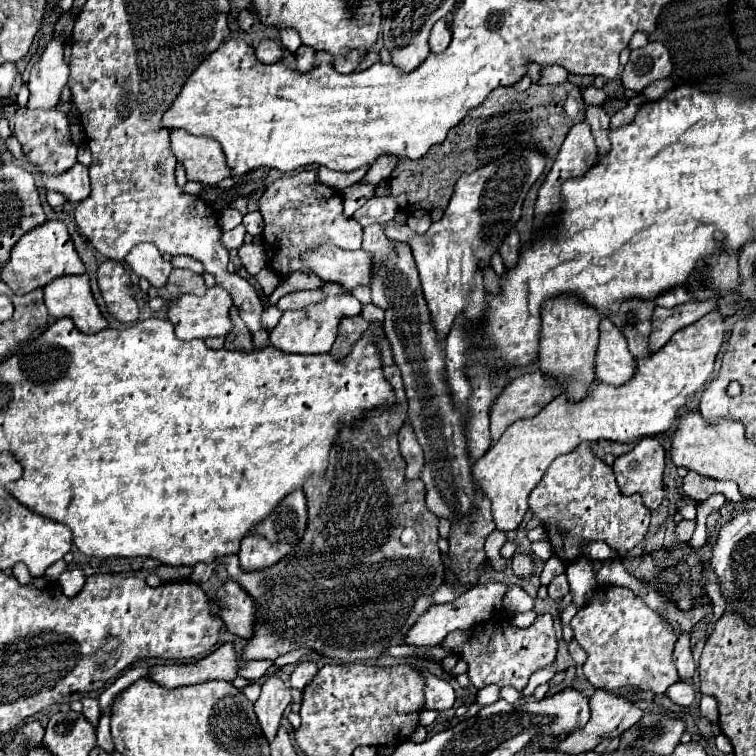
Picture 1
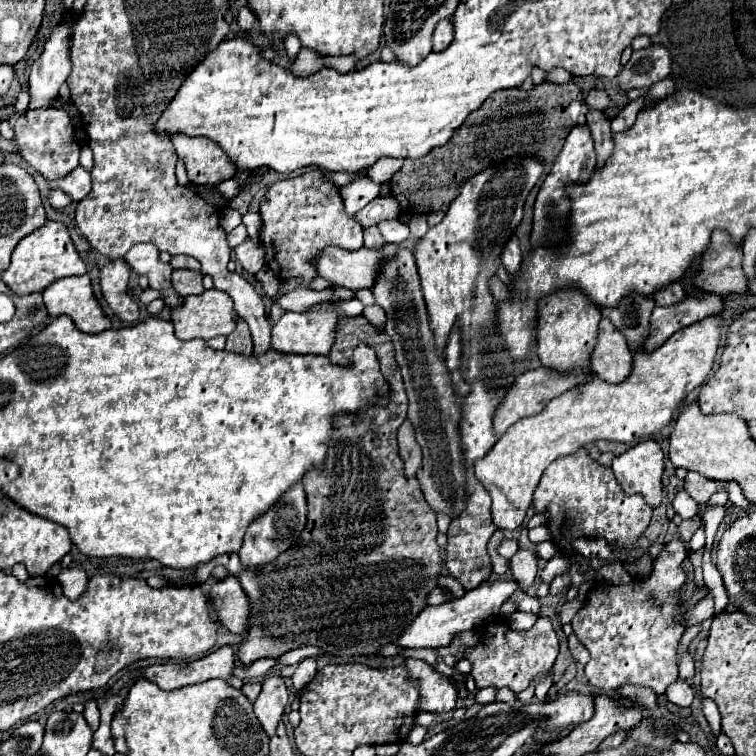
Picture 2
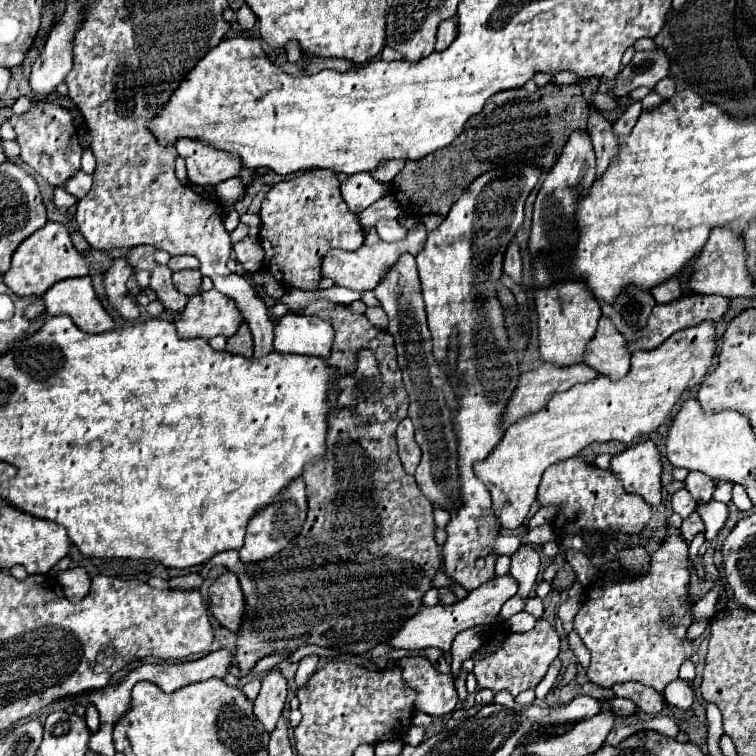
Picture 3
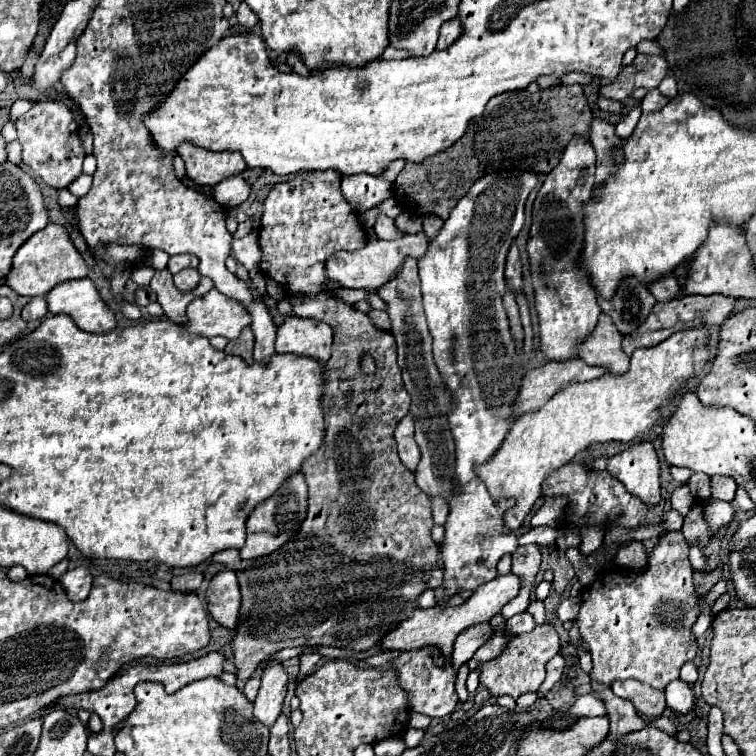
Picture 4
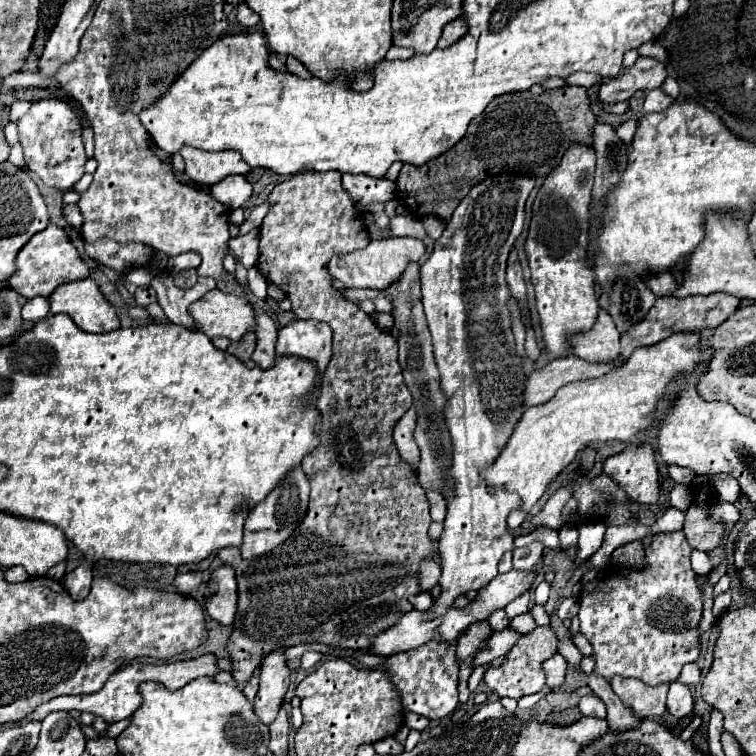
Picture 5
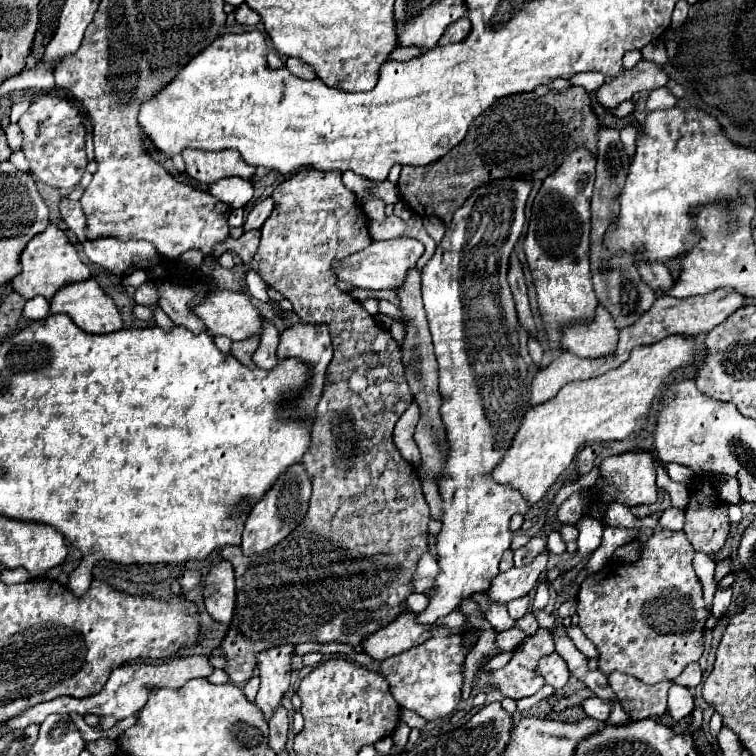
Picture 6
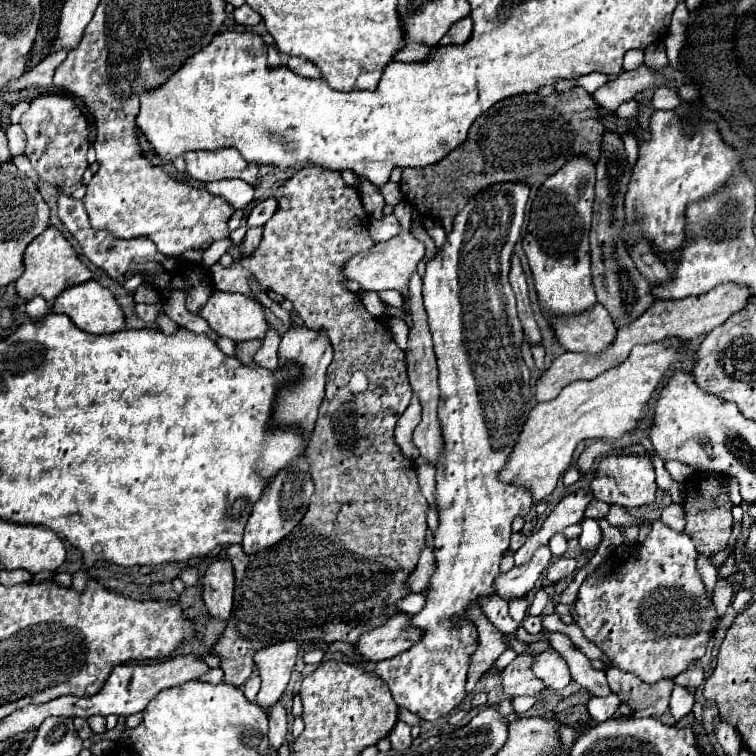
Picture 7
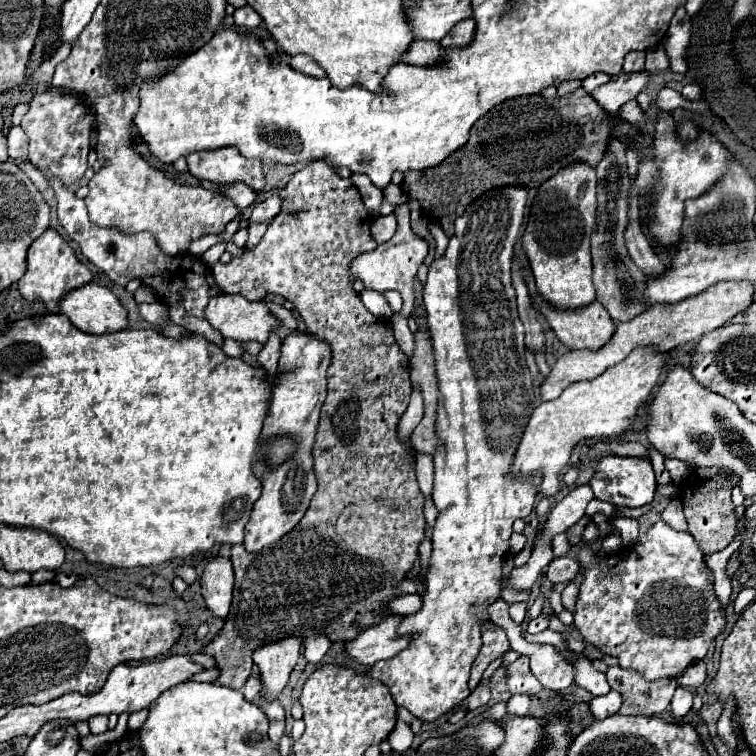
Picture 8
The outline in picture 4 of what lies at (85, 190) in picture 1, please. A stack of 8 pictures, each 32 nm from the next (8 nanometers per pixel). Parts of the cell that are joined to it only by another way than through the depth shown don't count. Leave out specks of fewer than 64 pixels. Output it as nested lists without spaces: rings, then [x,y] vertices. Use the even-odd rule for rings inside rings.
[[[82,174],[82,176],[78,176],[78,180],[74,180],[74,184],[70,184],[70,192],[76,194],[78,198],[82,198],[90,190],[92,182],[92,175]]]

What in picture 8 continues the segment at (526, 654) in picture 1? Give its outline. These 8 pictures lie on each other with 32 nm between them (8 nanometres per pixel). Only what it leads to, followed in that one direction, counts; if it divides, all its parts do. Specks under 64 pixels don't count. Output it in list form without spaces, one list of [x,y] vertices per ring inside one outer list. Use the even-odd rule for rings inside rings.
[[[520,656],[506,670],[506,692],[510,694],[528,694],[534,696],[542,690],[538,678],[530,672],[530,658]]]

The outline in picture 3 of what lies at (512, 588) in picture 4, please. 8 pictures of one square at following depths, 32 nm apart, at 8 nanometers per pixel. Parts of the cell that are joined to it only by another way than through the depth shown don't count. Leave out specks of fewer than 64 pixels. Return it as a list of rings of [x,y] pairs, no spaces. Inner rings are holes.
[[[500,576],[500,578],[488,580],[486,584],[482,584],[476,590],[468,592],[468,596],[462,598],[460,602],[456,602],[456,604],[450,604],[450,606],[438,604],[438,606],[420,608],[404,624],[404,628],[390,640],[390,644],[394,648],[404,648],[404,650],[416,650],[416,648],[430,648],[430,646],[434,646],[434,648],[440,648],[440,650],[448,652],[450,644],[452,644],[452,640],[454,640],[454,636],[458,632],[474,628],[474,626],[488,626],[488,624],[492,624],[496,620],[496,616],[500,614],[502,604],[508,598],[512,598],[516,592],[518,592],[518,582],[512,576]]]

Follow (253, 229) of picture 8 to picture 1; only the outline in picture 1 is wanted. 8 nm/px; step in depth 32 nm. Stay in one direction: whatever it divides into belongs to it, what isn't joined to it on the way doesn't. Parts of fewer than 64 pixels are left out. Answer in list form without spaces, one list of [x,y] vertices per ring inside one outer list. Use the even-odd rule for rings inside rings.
[[[244,244],[238,248],[238,256],[242,266],[250,276],[256,276],[264,264],[266,264],[266,250],[264,246],[254,246],[254,244]]]

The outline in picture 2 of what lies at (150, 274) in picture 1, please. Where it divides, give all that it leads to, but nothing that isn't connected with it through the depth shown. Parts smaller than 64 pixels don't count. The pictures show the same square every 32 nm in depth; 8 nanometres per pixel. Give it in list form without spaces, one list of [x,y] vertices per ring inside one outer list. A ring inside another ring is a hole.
[[[136,244],[126,256],[124,260],[128,262],[128,266],[136,272],[136,274],[144,274],[150,282],[150,288],[164,292],[164,302],[174,308],[182,296],[178,296],[172,288],[170,288],[170,274],[172,274],[172,266],[160,260],[160,252],[158,248],[154,248],[154,244]]]

